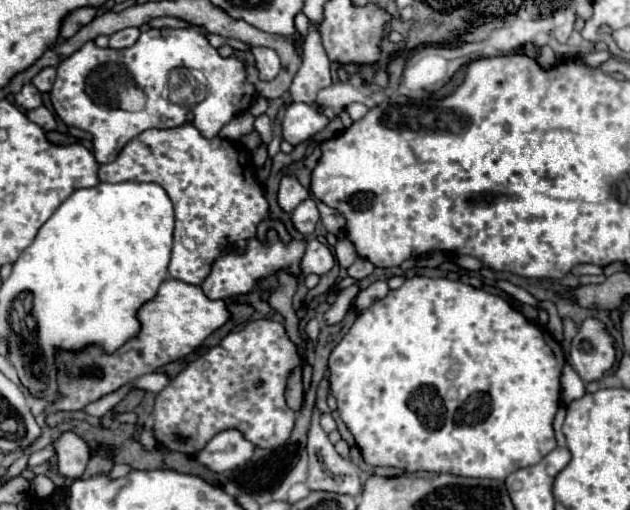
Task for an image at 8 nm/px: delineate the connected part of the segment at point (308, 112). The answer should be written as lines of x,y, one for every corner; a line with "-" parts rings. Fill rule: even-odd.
293,102
287,108
285,118
281,122
283,140
297,146
297,144
305,142
309,136
321,132
327,126
327,122
329,122
327,116
323,112
319,112
315,106
309,106
305,102

